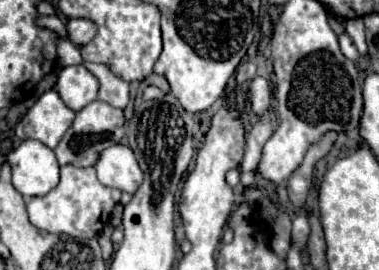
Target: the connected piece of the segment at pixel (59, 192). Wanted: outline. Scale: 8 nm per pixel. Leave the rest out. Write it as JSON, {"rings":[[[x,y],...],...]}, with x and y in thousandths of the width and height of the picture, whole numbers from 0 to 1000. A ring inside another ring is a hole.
{"rings":[[[161,615],[161,674],[119,726],[92,726],[71,756],[77,815],[87,837],[135,867],[182,867],[193,881],[245,881],[288,822],[303,748],[314,748],[319,711],[309,696],[272,689],[245,622]]]}

